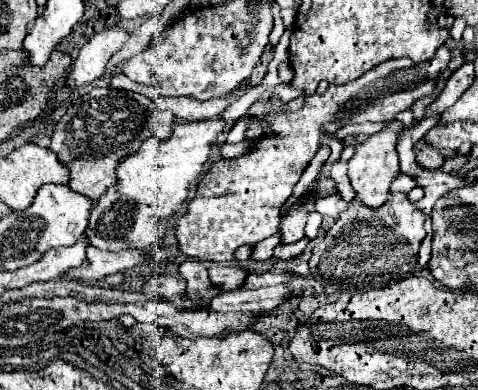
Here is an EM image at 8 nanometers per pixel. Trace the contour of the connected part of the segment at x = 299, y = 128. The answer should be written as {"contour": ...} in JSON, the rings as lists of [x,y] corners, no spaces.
{"contour":[[[440,46],[438,52],[434,54],[432,60],[414,64],[410,58],[394,58],[384,64],[378,64],[376,68],[364,72],[360,78],[350,80],[348,84],[340,86],[328,86],[328,90],[318,96],[306,98],[302,110],[298,112],[284,112],[278,114],[278,110],[268,110],[270,120],[268,124],[272,126],[274,132],[280,134],[280,138],[264,138],[262,142],[254,142],[250,152],[232,158],[232,160],[218,160],[210,164],[208,172],[198,184],[196,196],[188,204],[188,212],[180,218],[176,224],[176,238],[180,242],[180,248],[186,256],[196,256],[202,260],[212,260],[212,262],[228,262],[232,260],[232,254],[236,252],[238,246],[244,244],[256,244],[268,236],[272,236],[278,230],[280,224],[280,208],[292,194],[292,188],[300,180],[300,174],[308,166],[308,162],[314,158],[316,150],[320,148],[320,130],[326,130],[332,134],[336,128],[342,124],[356,124],[356,122],[388,122],[396,118],[398,112],[410,108],[416,100],[430,96],[436,86],[438,86],[438,76],[440,72],[450,64],[450,50],[446,46]]]}

